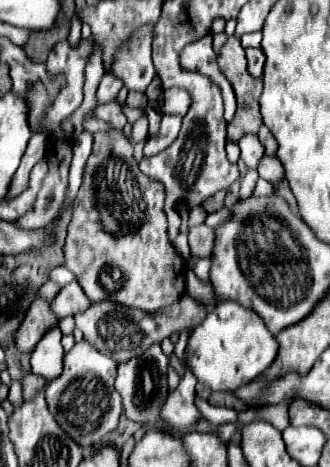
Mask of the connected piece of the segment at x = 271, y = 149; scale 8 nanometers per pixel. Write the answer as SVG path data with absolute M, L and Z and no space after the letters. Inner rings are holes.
M261 127L257 137L259 137L259 141L265 147L265 155L275 155L277 153L277 141L275 141L275 137L271 135L271 131L267 127Z

